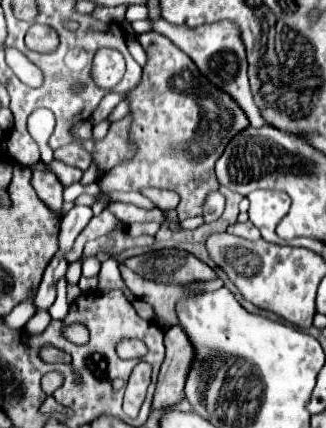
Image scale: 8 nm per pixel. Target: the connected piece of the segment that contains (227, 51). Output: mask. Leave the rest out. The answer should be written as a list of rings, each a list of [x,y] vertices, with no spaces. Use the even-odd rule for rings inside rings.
[[[165,19],[153,21],[153,31],[169,37],[181,51],[185,51],[193,63],[199,67],[199,71],[217,87],[227,91],[231,97],[235,97],[237,103],[241,103],[243,111],[247,111],[247,117],[251,121],[251,127],[263,127],[269,125],[269,121],[261,115],[257,109],[251,89],[249,89],[249,77],[247,77],[247,53],[245,45],[241,39],[239,25],[235,21],[217,21],[217,23],[207,23],[201,27],[181,27],[181,25],[171,25]]]

